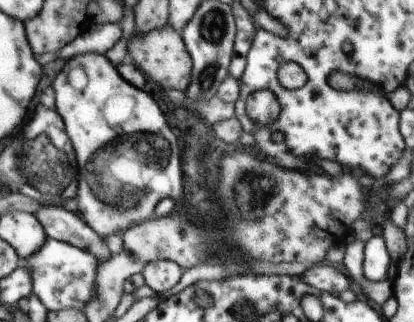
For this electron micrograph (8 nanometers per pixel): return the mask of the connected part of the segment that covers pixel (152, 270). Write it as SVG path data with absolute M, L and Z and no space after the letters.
M157 260L147 263L141 273L145 283L150 286L157 295L172 290L172 288L180 282L184 270L181 266L178 266L176 262Z

